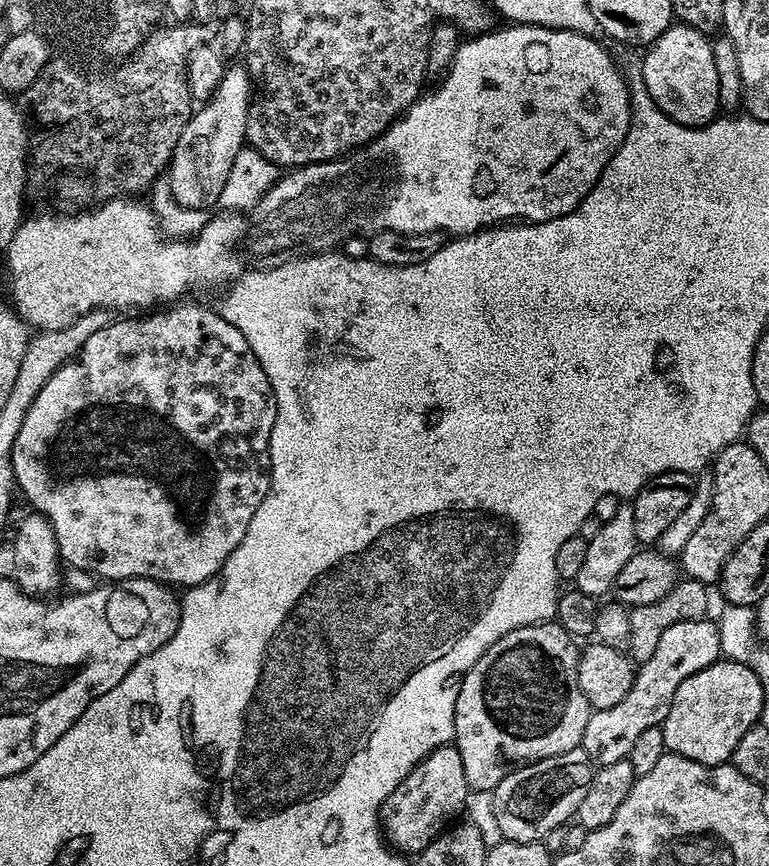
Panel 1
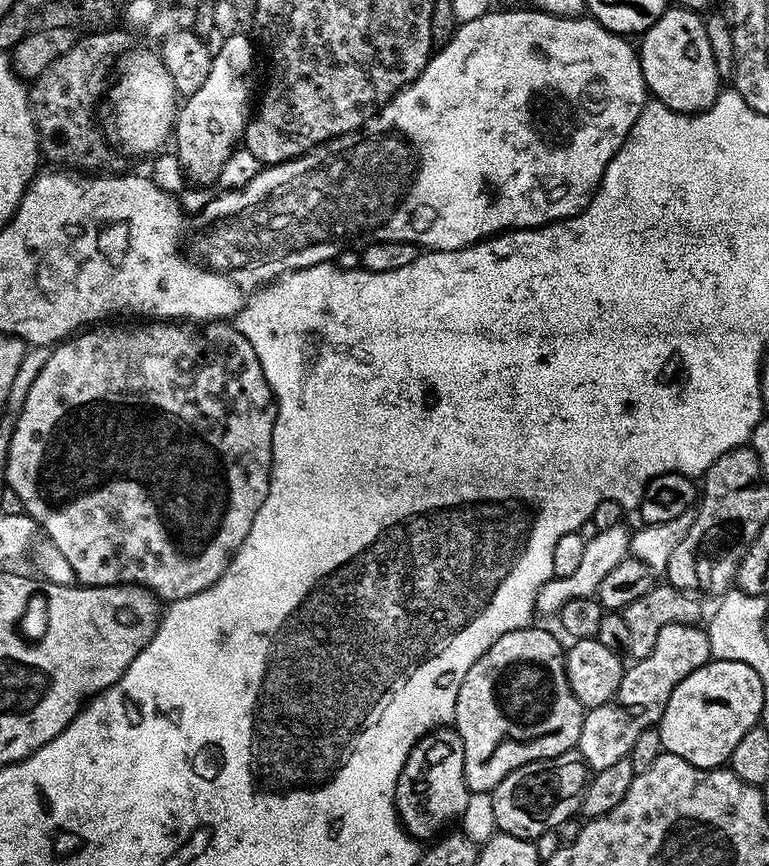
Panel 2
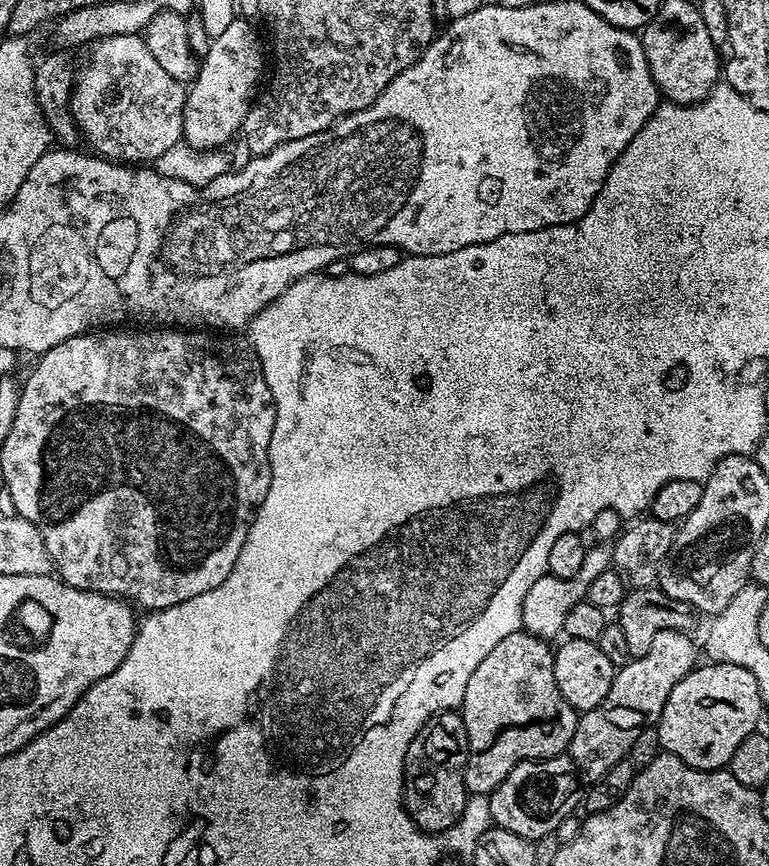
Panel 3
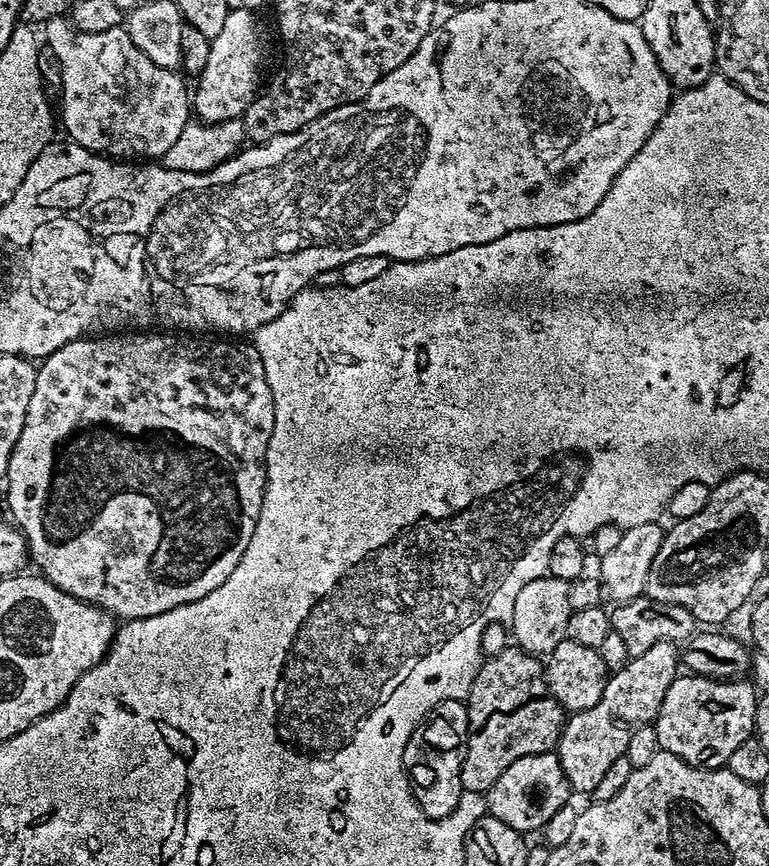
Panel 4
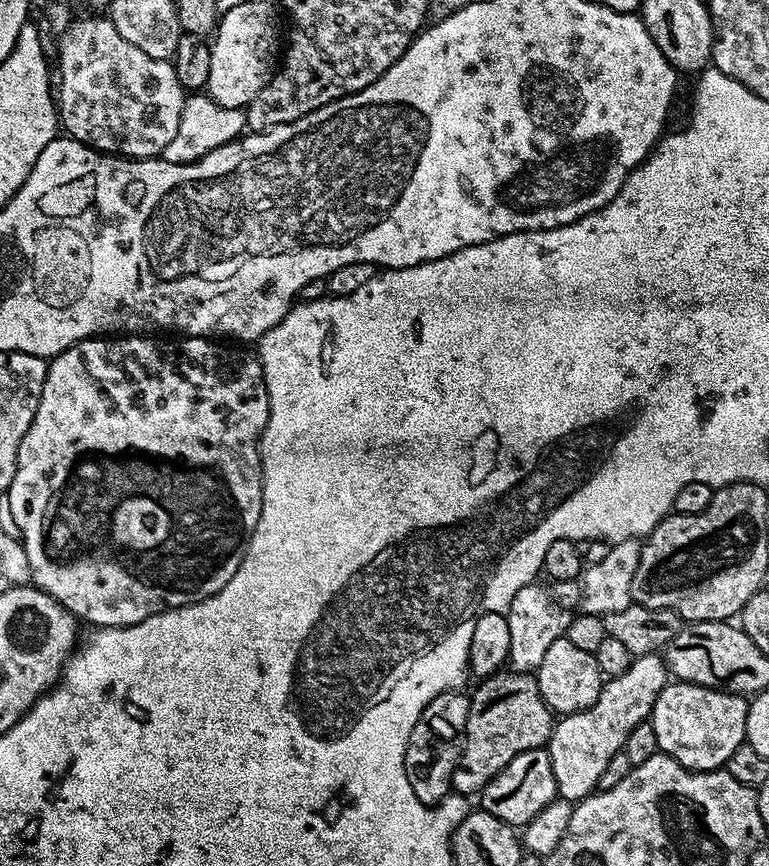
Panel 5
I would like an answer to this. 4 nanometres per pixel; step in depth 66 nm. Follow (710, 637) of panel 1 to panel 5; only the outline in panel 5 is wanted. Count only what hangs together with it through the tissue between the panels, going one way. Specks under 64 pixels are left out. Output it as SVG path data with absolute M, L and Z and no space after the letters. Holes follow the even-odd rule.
M663 655L635 657L626 674L618 674L605 683L594 706L581 712L567 713L553 723L546 747L559 799L579 802L599 789L602 773L610 758L623 752L630 730L651 717L654 702L669 680L670 673Z

